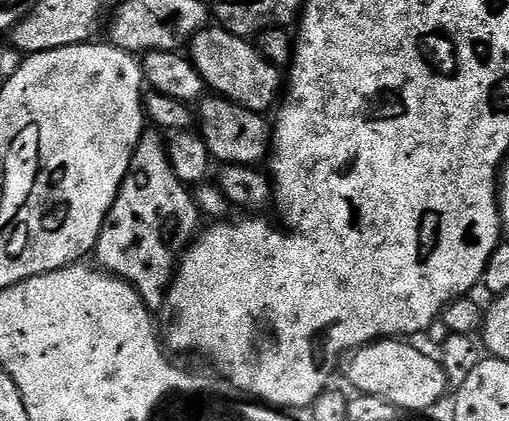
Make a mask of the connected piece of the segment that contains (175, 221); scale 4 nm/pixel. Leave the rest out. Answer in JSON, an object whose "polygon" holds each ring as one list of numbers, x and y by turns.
{"polygon":[[143,130,116,201,100,229,96,263,101,270,132,284,151,309,165,304,166,292,170,290,178,264,199,234,200,212,191,192,172,169,163,132]]}

